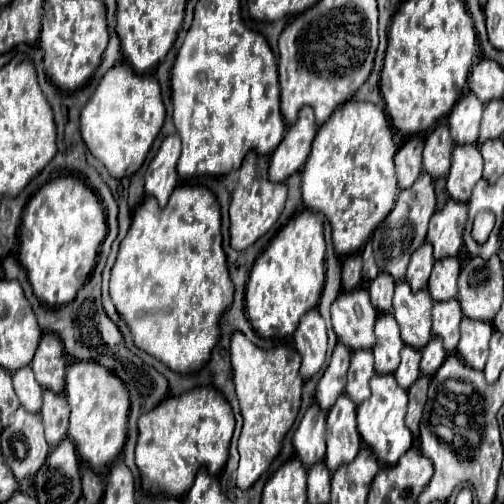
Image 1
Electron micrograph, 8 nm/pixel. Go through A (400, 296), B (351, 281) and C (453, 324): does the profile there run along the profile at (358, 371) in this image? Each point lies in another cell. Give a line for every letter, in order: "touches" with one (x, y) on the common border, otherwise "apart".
A: apart
B: apart
C: apart

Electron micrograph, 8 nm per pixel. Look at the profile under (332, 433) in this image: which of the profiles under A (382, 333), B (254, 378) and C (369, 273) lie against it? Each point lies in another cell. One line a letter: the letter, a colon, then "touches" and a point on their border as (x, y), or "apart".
A: apart
B: apart
C: apart

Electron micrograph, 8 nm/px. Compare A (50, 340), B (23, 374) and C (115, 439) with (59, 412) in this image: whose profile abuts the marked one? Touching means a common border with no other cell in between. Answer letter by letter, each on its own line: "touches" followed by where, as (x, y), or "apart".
A: touches (53, 391)
B: touches (42, 400)
C: touches (68, 413)

